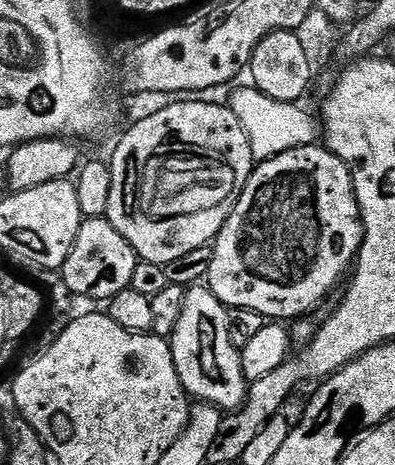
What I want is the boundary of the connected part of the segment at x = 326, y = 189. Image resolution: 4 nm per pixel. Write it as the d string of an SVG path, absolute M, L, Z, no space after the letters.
M321 144L295 147L293 150L285 151L281 155L276 155L265 162L257 162L254 165L253 175L249 177L247 184L242 188L241 194L237 197L237 202L233 206L233 210L227 216L223 228L217 233L216 239L212 243L209 269L207 271L207 285L209 291L226 308L259 312L267 320L285 320L281 318L293 318L292 320L297 320L302 316L308 315L305 313L323 301L336 288L337 281L345 274L345 269L347 269L347 274L350 267L354 265L355 259L363 245L364 236L365 225L361 223L361 209L353 191L353 175L350 174L345 162L339 160L339 156L335 156L328 148Z

